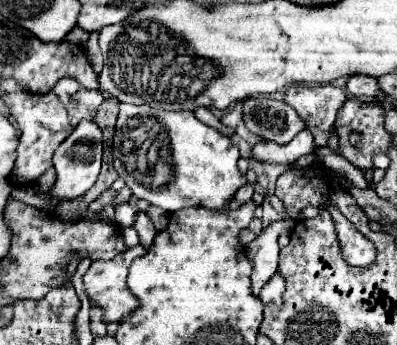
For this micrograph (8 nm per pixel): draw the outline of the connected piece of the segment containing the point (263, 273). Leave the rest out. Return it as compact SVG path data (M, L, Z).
M282 219L272 223L268 229L264 229L256 241L246 245L246 255L252 261L252 293L254 297L260 295L260 289L268 283L268 279L276 273L278 269L278 237L280 235L290 235L294 229L294 221Z

